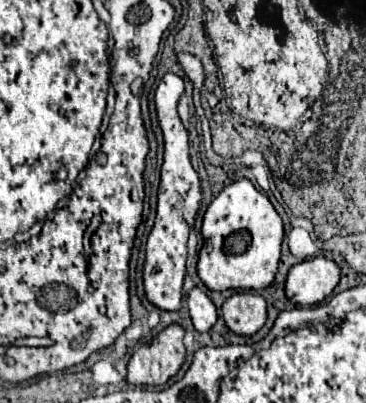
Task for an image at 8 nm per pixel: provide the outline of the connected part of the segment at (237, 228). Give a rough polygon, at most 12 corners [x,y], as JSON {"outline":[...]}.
{"outline":[[251,180],[205,210],[197,274],[215,292],[277,274],[281,216]]}

